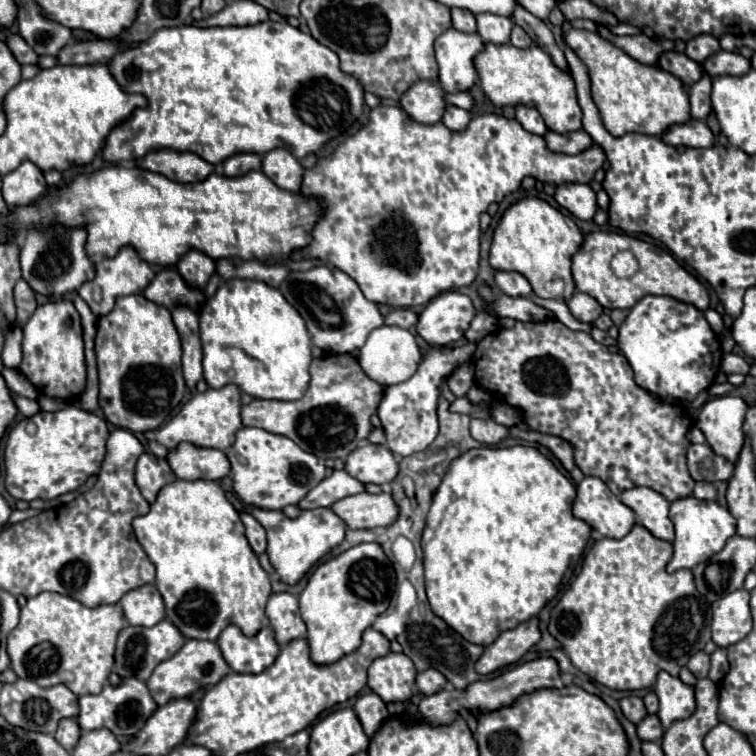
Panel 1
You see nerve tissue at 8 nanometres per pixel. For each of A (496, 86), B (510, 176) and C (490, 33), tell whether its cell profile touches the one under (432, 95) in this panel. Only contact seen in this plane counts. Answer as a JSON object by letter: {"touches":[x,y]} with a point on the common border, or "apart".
{"A":"apart","B":{"touches":[413,118]},"C":"apart"}

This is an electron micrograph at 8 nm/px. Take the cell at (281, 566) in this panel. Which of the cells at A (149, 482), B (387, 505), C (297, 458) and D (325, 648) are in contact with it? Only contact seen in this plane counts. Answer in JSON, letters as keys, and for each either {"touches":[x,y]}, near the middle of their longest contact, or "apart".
{"A":"apart","B":{"touches":[339,517]},"C":{"touches":[265,509]},"D":{"touches":[313,568]}}

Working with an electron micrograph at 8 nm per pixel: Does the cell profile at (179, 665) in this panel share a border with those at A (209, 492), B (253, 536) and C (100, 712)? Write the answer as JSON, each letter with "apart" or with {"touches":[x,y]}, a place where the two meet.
{"A":{"touches":[202,639]},"B":"apart","C":{"touches":[151,694]}}

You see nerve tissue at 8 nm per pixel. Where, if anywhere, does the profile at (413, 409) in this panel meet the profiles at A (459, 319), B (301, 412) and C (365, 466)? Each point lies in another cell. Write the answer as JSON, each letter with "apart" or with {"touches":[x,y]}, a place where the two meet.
{"A":{"touches":[442,346]},"B":{"touches":[381,400]},"C":{"touches":[392,452]}}

